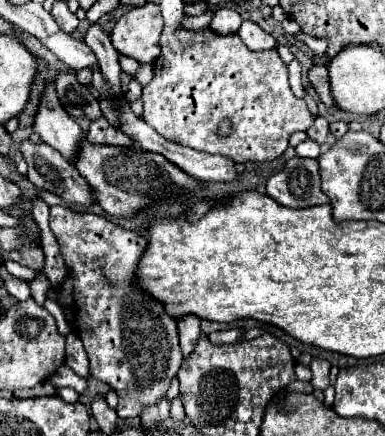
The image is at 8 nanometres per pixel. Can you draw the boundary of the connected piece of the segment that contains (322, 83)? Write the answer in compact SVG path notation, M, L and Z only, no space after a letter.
M313 65L309 69L309 75L307 75L311 87L317 91L319 99L327 105L327 107L335 107L335 101L329 93L329 75L327 75L327 67L325 65Z

